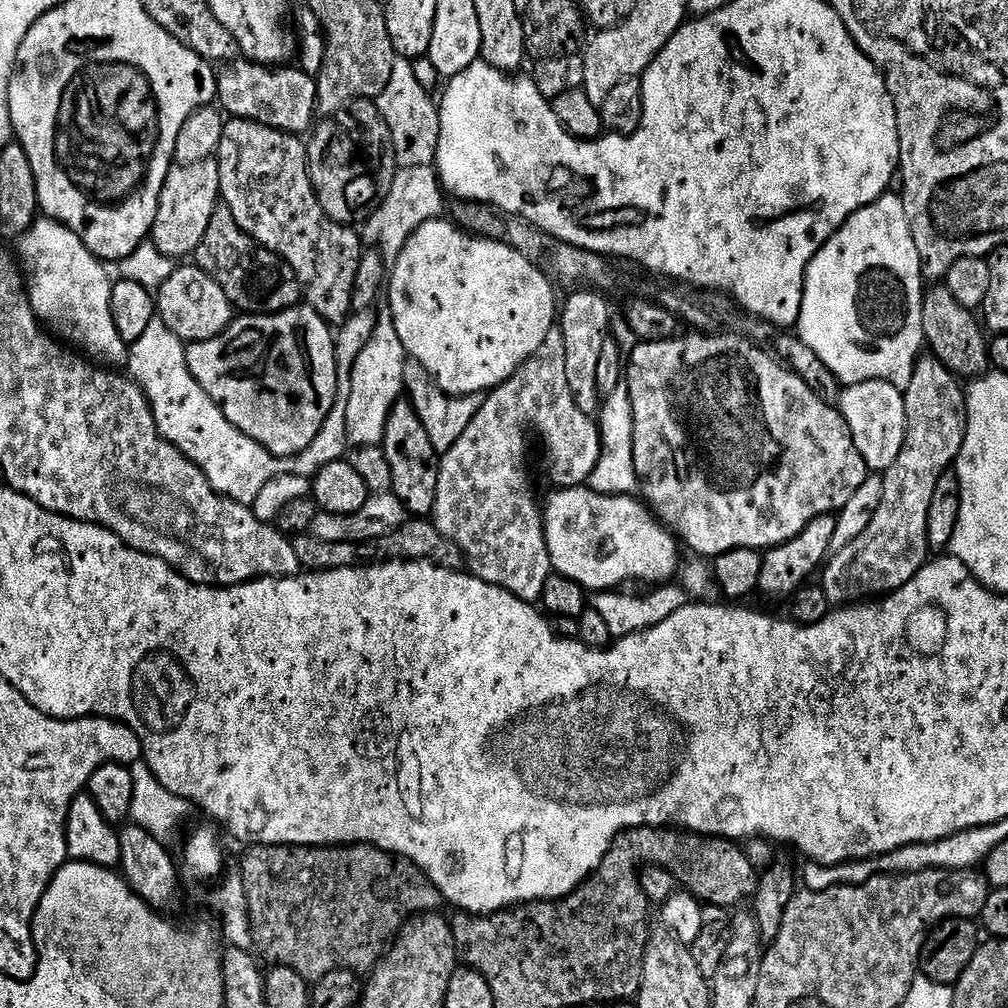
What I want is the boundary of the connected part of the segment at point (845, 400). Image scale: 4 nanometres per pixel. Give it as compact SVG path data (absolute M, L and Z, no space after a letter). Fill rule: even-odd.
M881 380L849 384L839 393L838 407L866 466L876 474L887 472L890 466L894 466L894 458L898 458L902 450L902 442L906 442L908 423L903 391Z

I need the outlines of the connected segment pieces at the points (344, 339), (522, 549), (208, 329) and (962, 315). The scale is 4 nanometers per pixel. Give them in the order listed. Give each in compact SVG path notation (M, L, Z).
M353 314L349 316L343 324L339 325L338 331L335 333L336 373L338 374L336 401L325 420L325 424L318 430L317 437L310 442L308 448L299 449L295 453L296 464L294 464L294 468L301 476L311 477L319 472L322 466L326 466L335 460L345 459L346 453L349 451L350 445L346 434L346 402L350 402L350 378L354 370L354 362L358 358L358 354L362 354L362 346L366 346L366 342L370 342L370 338L381 319L376 314L368 315L372 314Z
M549 338L546 342L542 342L542 346L538 346L536 353L510 379L502 382L485 395L482 410L478 410L478 414L474 414L474 422L470 422L470 426L466 426L462 438L458 438L458 442L454 442L454 446L450 446L450 450L443 453L438 474L438 494L431 511L436 529L447 540L451 540L457 549L468 555L468 564L472 567L469 568L471 575L477 576L479 580L485 580L487 584L506 589L519 600L529 602L539 601L543 597L546 578L553 575L554 572L554 556L553 553L552 556L548 553L551 551L544 533L542 500L536 497L536 484L532 481L531 470L528 469L528 463L538 459L539 456L542 463L548 464L548 476L559 489L575 488L587 482L600 457L600 429L597 421L593 417L587 416L582 410L578 410L578 402L574 402L574 394L570 390L570 378L566 378L566 342L562 338Z
M199 266L180 268L168 276L158 292L158 316L163 327L185 342L209 340L227 330L234 319L234 305L210 273Z
M932 286L925 291L922 302L922 330L931 355L938 357L957 377L979 378L989 371L989 337L984 336L985 329L977 313L962 306L946 286Z

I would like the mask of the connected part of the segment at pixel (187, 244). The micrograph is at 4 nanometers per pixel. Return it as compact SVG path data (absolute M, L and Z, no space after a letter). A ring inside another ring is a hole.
M209 158L189 164L173 163L162 186L158 214L154 218L154 226L150 233L154 247L160 254L195 253L206 234L206 226L210 226L210 218L221 200L219 159Z

